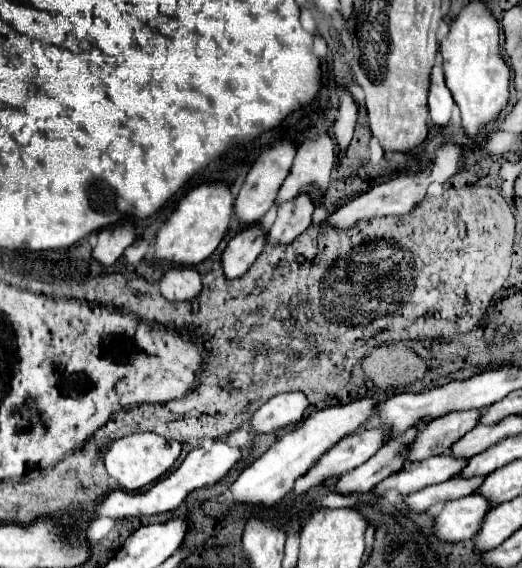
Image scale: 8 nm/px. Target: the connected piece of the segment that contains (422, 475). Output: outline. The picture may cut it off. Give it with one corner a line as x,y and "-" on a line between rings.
452,454
432,456
422,462
406,462
400,472
390,474
380,486
376,486
376,494
384,494
386,490
396,488
400,494
408,496
430,484
440,484
458,476
466,464
468,458
456,458

